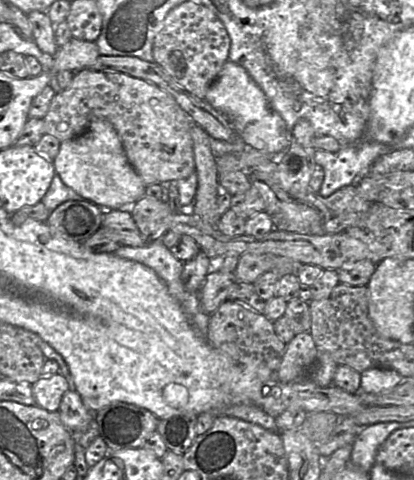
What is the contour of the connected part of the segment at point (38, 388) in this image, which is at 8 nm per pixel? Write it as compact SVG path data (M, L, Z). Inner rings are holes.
M60 373L41 377L32 386L36 404L49 412L59 411L62 397L71 389L71 381Z

